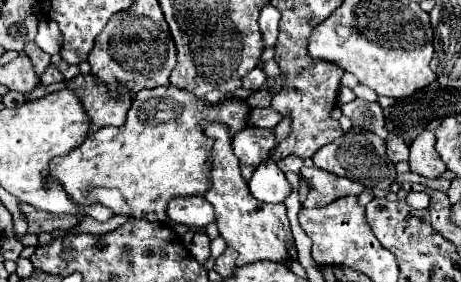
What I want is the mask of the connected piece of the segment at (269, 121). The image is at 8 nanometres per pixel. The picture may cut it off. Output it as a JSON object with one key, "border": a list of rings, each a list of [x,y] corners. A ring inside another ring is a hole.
{"border":[[[271,107],[267,109],[251,109],[249,113],[249,125],[253,127],[275,127],[279,123],[279,113]]]}

